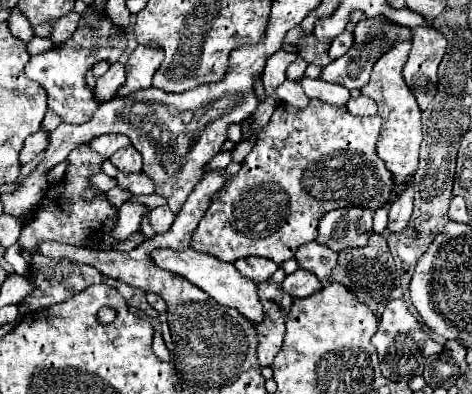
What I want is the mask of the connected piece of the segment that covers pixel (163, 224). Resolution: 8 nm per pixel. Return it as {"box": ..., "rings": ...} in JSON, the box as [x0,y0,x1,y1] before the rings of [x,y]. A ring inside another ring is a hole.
{"box":[149,206,175,234],"rings":[[[157,206],[155,210],[149,212],[149,222],[157,234],[165,234],[171,228],[173,220],[175,220],[175,216],[167,206]]]}

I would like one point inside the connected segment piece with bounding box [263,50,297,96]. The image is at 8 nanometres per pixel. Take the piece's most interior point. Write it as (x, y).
(274, 76)

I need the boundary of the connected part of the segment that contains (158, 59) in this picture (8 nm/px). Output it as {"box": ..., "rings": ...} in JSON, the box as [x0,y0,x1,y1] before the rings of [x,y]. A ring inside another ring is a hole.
{"box":[119,46,163,96],"rings":[[[137,46],[127,62],[127,82],[119,90],[119,96],[125,96],[133,90],[149,88],[153,74],[163,62],[163,50],[159,46]]]}

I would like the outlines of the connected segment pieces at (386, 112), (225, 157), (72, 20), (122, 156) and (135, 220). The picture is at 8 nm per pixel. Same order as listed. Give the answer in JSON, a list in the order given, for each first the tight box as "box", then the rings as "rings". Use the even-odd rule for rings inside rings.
[{"box":[361,40,423,202],"rings":[[[403,40],[403,42],[395,42],[395,46],[391,50],[387,50],[387,54],[383,54],[371,72],[371,80],[367,86],[361,88],[363,96],[369,96],[377,102],[379,106],[379,116],[383,120],[383,128],[377,140],[375,150],[379,152],[379,158],[385,162],[387,170],[391,170],[391,178],[395,178],[395,190],[391,194],[391,202],[393,198],[413,180],[415,170],[417,170],[417,156],[419,156],[419,146],[423,140],[421,134],[421,110],[417,106],[415,96],[411,94],[411,90],[407,88],[405,80],[403,80],[403,66],[409,58],[409,50],[411,50],[411,40]]]},{"box":[205,150,231,172],"rings":[[[227,150],[227,152],[223,152],[223,154],[217,154],[211,162],[209,162],[209,166],[205,168],[205,172],[207,170],[215,170],[215,168],[227,168],[231,164],[231,150]]]},{"box":[49,12,79,44],"rings":[[[71,12],[67,14],[65,18],[61,18],[59,22],[55,22],[55,26],[51,28],[51,34],[49,38],[55,42],[55,44],[61,44],[65,42],[77,28],[77,22],[79,22],[79,14],[77,12]]]},{"box":[109,146,143,174],"rings":[[[127,146],[127,148],[123,148],[123,150],[117,150],[109,160],[111,160],[111,164],[113,164],[119,172],[127,172],[127,174],[139,172],[141,166],[143,166],[141,154],[139,154],[133,146]]]},{"box":[113,202,149,242],"rings":[[[125,202],[117,212],[117,222],[113,226],[113,238],[117,242],[121,242],[121,240],[129,238],[133,232],[137,232],[139,222],[147,212],[149,212],[149,208],[145,204],[129,204],[129,202]]]}]

